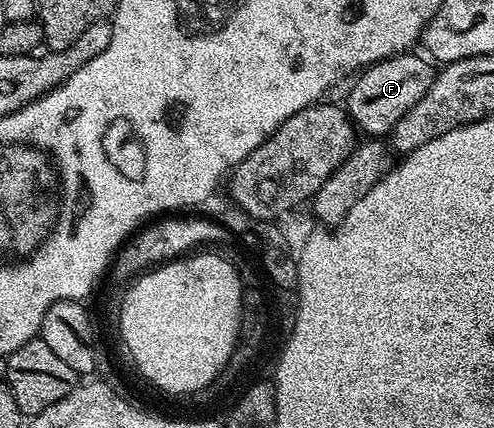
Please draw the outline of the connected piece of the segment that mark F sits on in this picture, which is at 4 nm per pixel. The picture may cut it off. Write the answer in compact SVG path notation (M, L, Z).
M417 52L394 54L384 62L375 62L364 67L356 75L357 83L349 90L349 95L343 101L345 110L354 127L365 136L387 136L393 131L396 122L408 112L412 106L419 104L431 88L435 70L428 66L430 63L417 55Z

